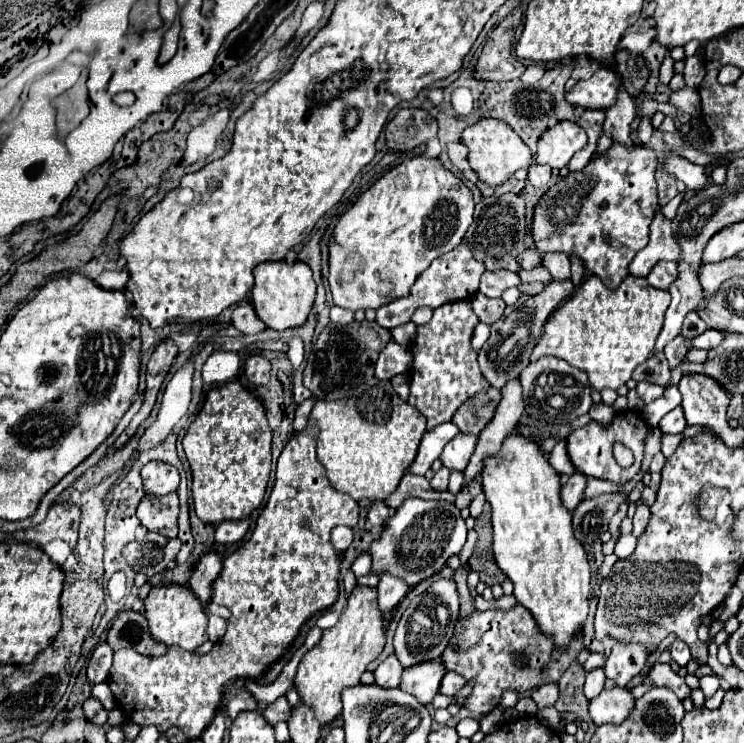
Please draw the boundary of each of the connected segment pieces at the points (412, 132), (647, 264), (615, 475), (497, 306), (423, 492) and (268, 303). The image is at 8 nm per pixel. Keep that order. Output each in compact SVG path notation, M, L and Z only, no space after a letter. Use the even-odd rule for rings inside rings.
M401 109L387 125L387 145L395 151L409 151L437 137L437 121L425 109Z
M661 205L657 207L651 227L649 227L649 243L643 247L635 259L629 265L629 273L635 277L647 277L651 267L657 261L677 261L679 259L679 245L673 237L671 229L671 219L667 219L661 211Z
M623 411L623 413L617 413L609 425L601 425L597 421L591 421L589 425L585 427L579 427L575 429L569 437L567 437L567 451L569 451L569 457L573 461L573 465L577 467L579 473L587 475L587 477L597 477L597 479L607 479L607 481L613 481L613 483L625 483L629 481L641 467L641 461L643 461L643 453L645 453L645 439L647 439L647 433L649 433L649 427L643 419L643 415L639 411ZM615 443L621 443L625 445L627 449L631 449L635 461L631 467L619 467L615 457L613 457L613 445Z
M477 293L471 299L471 303L473 303L473 311L481 323L491 325L503 317L503 309L505 309L503 299L491 299L491 297L485 297L483 293Z
M407 473L407 475L401 479L397 491L391 493L391 495L385 499L385 503L387 503L389 507L393 507L393 509L399 509L399 507L403 505L403 501L405 501L407 497L411 497L411 495L421 497L421 499L447 499L447 501L451 501L451 503L455 501L455 495L451 495L449 491L435 491L433 487L429 487L429 481L427 481L425 477L417 477L417 475Z
M263 261L255 267L255 285L251 289L251 301L257 317L271 329L285 331L291 327L299 327L307 321L313 301L315 301L315 281L311 267L303 261Z

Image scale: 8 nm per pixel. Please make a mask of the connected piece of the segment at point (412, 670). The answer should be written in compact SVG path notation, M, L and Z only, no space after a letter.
M435 659L431 663L415 663L415 667L407 667L401 677L401 689L415 695L419 703L427 705L439 693L441 679L447 673L443 667L443 659Z

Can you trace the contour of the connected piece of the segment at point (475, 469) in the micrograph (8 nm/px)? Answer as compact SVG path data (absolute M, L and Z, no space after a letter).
M513 379L511 383L507 383L507 387L501 389L501 401L495 411L495 417L479 435L477 449L475 449L467 469L463 471L465 483L469 483L481 475L483 459L487 455L493 455L499 451L501 441L511 433L511 429L515 429L515 423L519 423L523 409L525 409L525 405L523 405L523 397L521 397L521 383L519 383L519 379Z

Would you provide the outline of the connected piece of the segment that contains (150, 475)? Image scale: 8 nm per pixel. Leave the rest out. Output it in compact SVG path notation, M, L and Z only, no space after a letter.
M151 461L141 469L141 479L145 485L147 493L153 495L167 495L171 491L177 491L181 475L179 471L169 465L169 463L161 463L161 461Z

